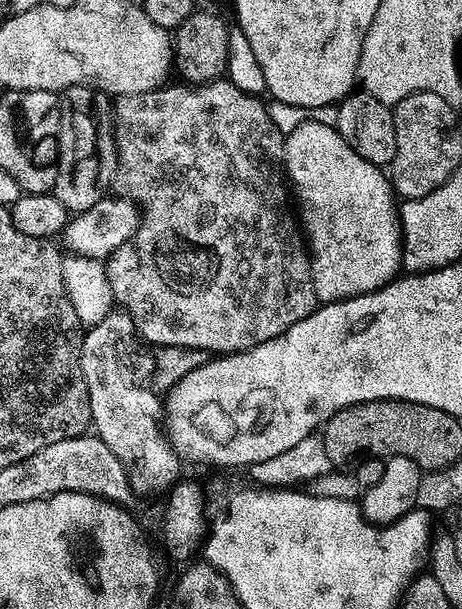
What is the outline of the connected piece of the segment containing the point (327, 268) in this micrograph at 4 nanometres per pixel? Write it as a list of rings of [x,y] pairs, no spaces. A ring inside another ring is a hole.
[[[308,120],[301,127],[286,133],[284,140],[287,141],[284,144],[282,141],[281,144],[281,167],[290,187],[293,189],[294,199],[295,196],[299,199],[299,208],[303,211],[301,228],[305,233],[305,240],[309,245],[309,255],[311,257],[311,291],[315,293],[316,301],[323,304],[332,304],[338,300],[348,300],[354,296],[369,294],[373,290],[383,288],[389,281],[396,279],[400,275],[403,262],[403,230],[399,227],[399,209],[396,197],[393,195],[388,173],[380,165],[361,158],[361,154],[354,152],[345,142],[345,138],[341,138],[339,129],[330,123],[327,124],[317,124],[314,120]]]

